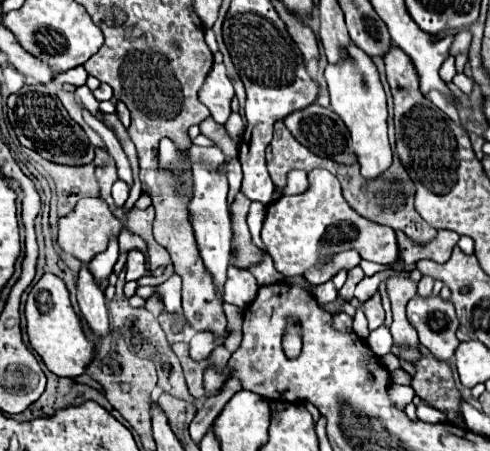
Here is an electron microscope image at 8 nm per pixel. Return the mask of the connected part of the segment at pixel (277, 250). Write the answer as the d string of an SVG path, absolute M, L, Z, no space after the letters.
M314 169L308 173L308 181L310 181L310 189L306 193L294 195L294 197L284 195L266 207L266 219L262 225L262 241L264 241L264 245L268 245L268 253L274 259L274 267L278 273L282 273L284 277L304 275L304 271L314 267L318 263L318 259L332 257L332 255L336 255L340 251L348 251L348 249L356 249L362 259L374 261L374 263L380 263L386 267L392 267L398 261L398 243L396 243L394 229L372 223L372 221L360 217L352 207L348 207L346 199L342 197L340 183L330 171Z

